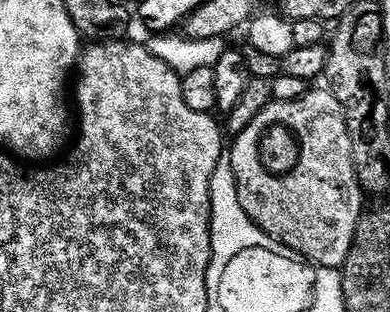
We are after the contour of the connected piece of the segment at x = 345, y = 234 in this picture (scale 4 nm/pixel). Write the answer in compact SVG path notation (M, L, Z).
M307 89L305 94L301 94L296 100L277 100L267 101L265 106L260 108L260 112L256 112L256 116L252 116L252 120L248 124L248 128L244 128L244 132L233 135L231 144L228 146L230 155L230 163L232 164L232 172L236 180L236 192L240 204L244 208L251 220L254 221L261 230L263 230L269 238L275 238L283 248L293 252L299 259L305 260L315 266L333 266L341 267L342 262L348 255L349 246L353 243L353 234L356 232L357 220L364 211L362 198L364 199L364 191L356 180L356 172L352 168L352 144L348 140L348 128L344 120L344 112L340 108L340 104L336 100L336 96L330 94L329 89L322 90Z

